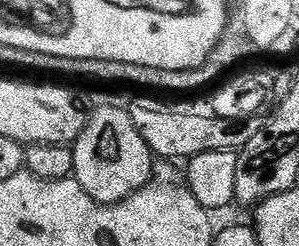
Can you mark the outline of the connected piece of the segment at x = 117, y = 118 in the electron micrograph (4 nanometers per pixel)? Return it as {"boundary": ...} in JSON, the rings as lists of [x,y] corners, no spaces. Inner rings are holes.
{"boundary":[[[104,108],[101,112],[93,111],[82,134],[71,145],[74,154],[74,178],[94,198],[97,204],[117,204],[128,196],[133,196],[140,188],[145,188],[154,175],[154,157],[146,146],[138,126],[134,126],[131,111],[123,112],[120,108]]]}

